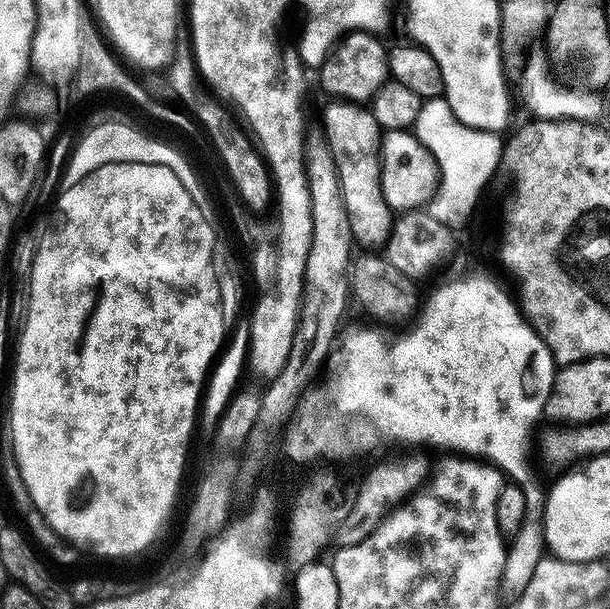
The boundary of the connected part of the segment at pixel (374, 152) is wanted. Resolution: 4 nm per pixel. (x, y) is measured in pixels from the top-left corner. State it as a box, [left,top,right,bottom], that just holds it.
[323,101,393,249]

